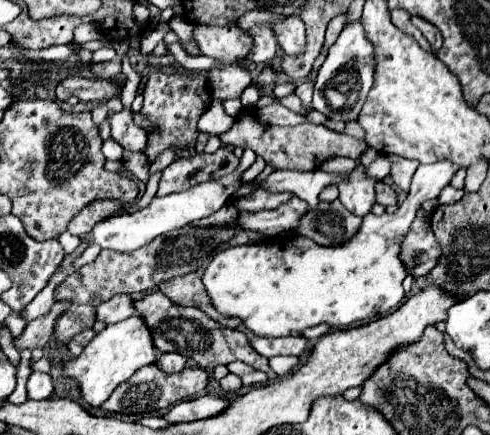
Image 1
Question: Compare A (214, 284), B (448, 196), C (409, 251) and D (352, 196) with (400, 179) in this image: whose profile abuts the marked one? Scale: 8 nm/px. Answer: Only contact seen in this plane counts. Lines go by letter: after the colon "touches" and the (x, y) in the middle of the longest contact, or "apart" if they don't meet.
A: touches (412, 177)
B: apart
C: apart
D: apart

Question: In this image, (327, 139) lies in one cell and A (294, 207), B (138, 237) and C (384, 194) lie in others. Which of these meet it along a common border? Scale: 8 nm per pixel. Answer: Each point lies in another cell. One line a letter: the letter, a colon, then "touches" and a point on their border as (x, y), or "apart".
A: apart
B: touches (252, 150)
C: apart

